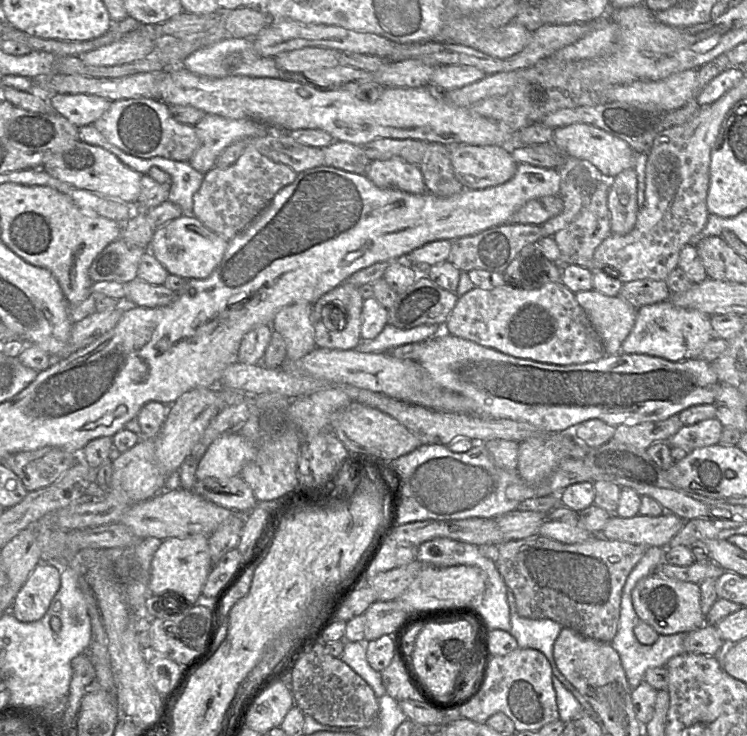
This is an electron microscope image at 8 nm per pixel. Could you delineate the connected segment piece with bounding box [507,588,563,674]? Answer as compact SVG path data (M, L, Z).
M509 588L507 599L510 608L510 633L516 639L518 646L542 652L551 668L555 668L561 674L554 660L553 648L563 626L551 619L529 619L520 616L517 612L514 593Z

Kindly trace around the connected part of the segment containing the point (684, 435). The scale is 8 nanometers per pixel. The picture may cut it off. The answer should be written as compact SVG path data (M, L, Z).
M717 418L683 426L667 440L671 448L682 448L687 453L700 447L719 444L724 426Z

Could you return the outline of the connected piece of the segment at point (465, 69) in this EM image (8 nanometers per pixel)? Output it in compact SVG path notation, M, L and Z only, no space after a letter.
M471 65L434 66L431 83L442 91L460 88L482 80L487 74Z

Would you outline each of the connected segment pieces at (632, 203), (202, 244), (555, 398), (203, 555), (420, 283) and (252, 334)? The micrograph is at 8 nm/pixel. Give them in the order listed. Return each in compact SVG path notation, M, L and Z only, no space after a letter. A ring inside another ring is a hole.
M634 168L625 169L613 177L608 190L608 208L613 233L624 235L634 228L640 208Z
M193 214L183 215L155 230L149 250L174 274L189 279L206 279L220 264L230 240L208 229Z
M442 333L426 340L426 349L419 357L417 362L429 378L439 387L451 392L460 394L474 400L482 409L485 415L492 419L509 419L514 421L526 422L536 427L542 428L548 432L572 432L580 423L590 420L599 419L606 424L617 427L619 425L633 425L641 422L657 422L669 418L672 415L678 415L681 411L696 405L714 404L715 403L715 385L719 382L712 363L701 358L669 361L660 357L644 354L617 354L605 356L600 360L583 364L554 365L513 357L497 350L481 346L470 340L465 340L449 333Z
M195 534L188 537L173 537L163 540L151 564L149 589L151 595L166 591L177 592L195 605L201 595L203 585L211 571L209 536Z
M426 268L426 274L418 274L418 279L413 285L398 293L396 302L388 309L388 324L399 329L411 329L429 324L444 326L458 298L456 292L445 290L432 281Z
M261 324L248 331L240 344L238 363L246 365L261 364L272 339L272 333L271 324Z

